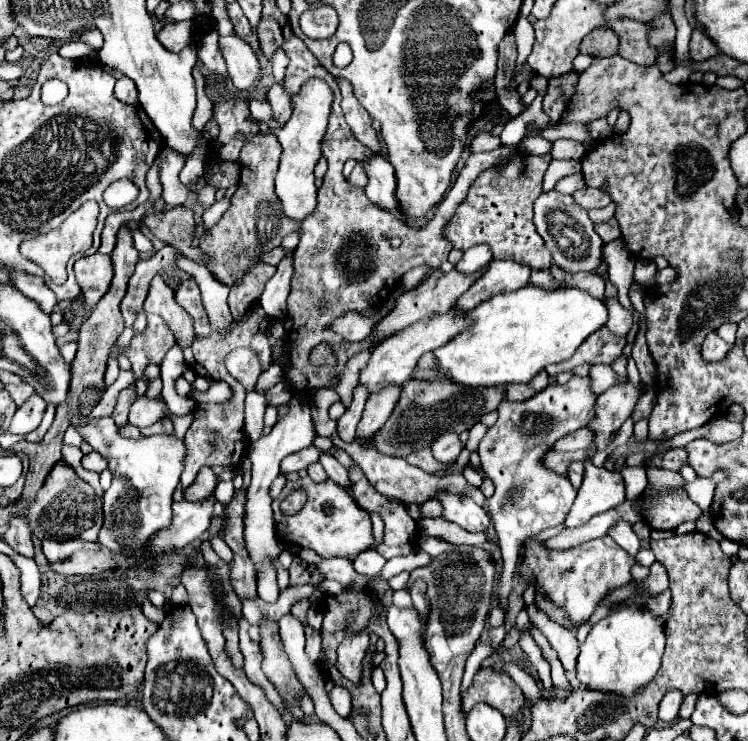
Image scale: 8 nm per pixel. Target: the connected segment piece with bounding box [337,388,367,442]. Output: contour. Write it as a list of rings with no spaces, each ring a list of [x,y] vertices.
[[[357,388],[357,392],[353,392],[351,406],[337,420],[337,434],[339,434],[339,438],[343,438],[343,442],[355,440],[355,428],[357,428],[357,422],[361,418],[361,410],[365,406],[365,400],[367,400],[367,390]]]

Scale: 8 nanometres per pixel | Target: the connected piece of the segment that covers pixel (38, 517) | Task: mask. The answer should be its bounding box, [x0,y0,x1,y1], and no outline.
[15,460,103,542]

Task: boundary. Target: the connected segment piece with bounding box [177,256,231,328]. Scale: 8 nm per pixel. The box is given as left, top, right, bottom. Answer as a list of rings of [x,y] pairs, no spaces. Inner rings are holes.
[[[183,256],[177,262],[177,268],[185,270],[189,276],[193,276],[197,280],[197,284],[201,288],[205,310],[211,316],[211,324],[215,324],[215,328],[225,328],[231,320],[229,306],[227,306],[229,286],[221,284],[207,266],[199,266],[193,260],[189,260],[187,256]]]

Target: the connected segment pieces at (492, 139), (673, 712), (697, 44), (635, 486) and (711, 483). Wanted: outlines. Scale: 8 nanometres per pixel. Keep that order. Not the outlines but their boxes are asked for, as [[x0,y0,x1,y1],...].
[[471,132,501,152],[659,690,683,722],[689,28,719,62],[619,464,647,500],[685,472,727,512]]

